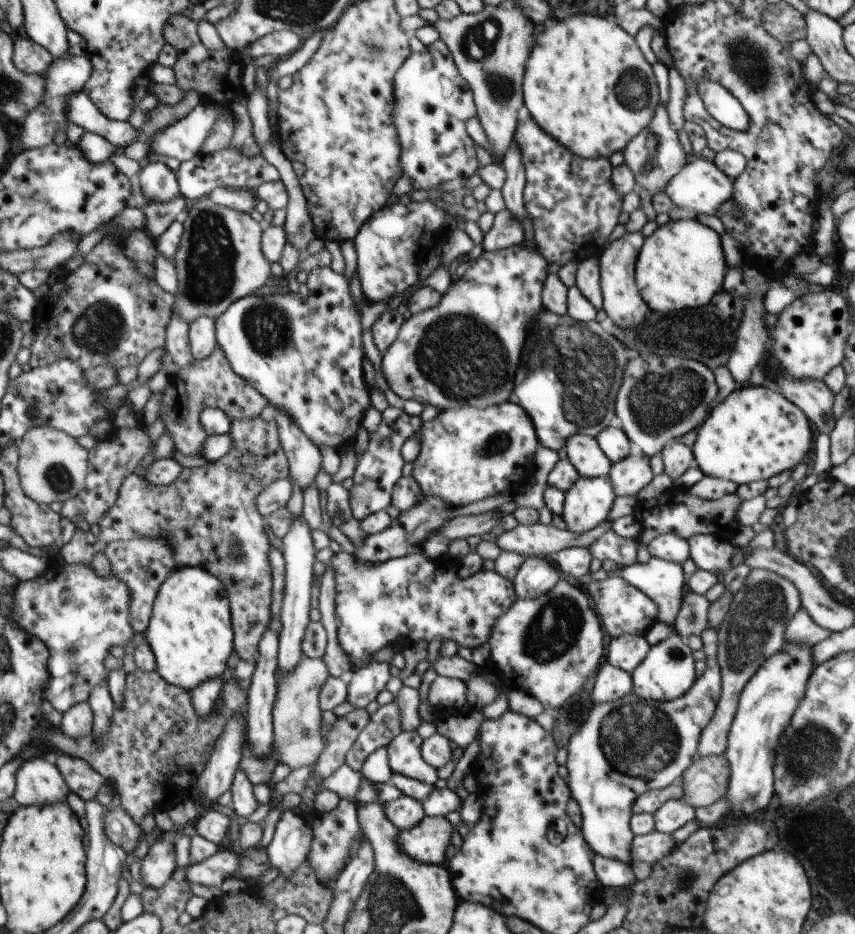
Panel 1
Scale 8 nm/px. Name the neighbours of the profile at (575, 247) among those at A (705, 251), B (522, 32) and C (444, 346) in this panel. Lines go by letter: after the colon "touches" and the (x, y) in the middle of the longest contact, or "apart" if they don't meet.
A: apart
B: touches (516, 121)
C: touches (540, 253)

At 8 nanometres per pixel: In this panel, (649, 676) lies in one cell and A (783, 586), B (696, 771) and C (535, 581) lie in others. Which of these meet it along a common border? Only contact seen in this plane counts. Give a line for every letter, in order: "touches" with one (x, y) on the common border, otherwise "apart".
A: apart
B: apart
C: apart

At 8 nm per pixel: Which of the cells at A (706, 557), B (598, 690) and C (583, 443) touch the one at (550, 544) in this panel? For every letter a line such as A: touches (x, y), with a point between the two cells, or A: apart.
A: apart
B: apart
C: apart

